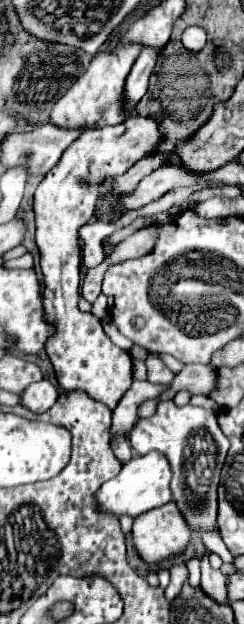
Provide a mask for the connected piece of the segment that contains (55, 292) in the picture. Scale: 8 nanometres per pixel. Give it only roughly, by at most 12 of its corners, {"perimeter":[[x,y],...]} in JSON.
{"perimeter":[[85,130],[35,190],[45,352],[65,392],[117,408],[131,356],[77,308],[101,184],[161,142]]}

